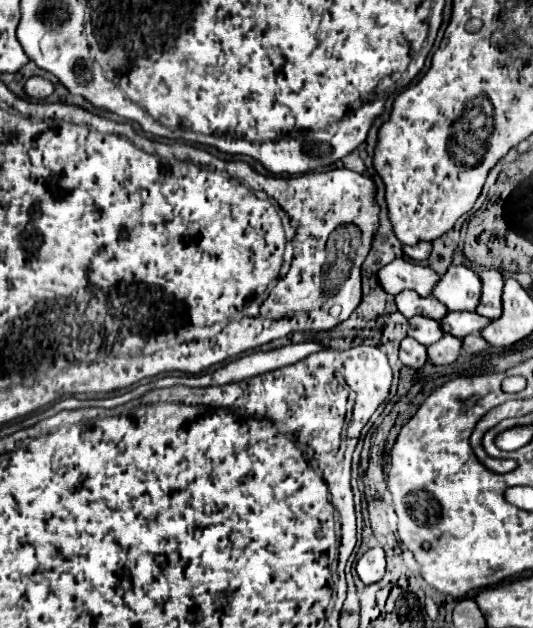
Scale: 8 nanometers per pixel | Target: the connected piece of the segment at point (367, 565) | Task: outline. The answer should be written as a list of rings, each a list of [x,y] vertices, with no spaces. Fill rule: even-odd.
[[[374,546],[370,548],[368,552],[364,552],[364,556],[358,560],[356,564],[356,570],[358,570],[358,576],[364,584],[374,584],[378,582],[382,576],[384,576],[384,568],[386,568],[386,562],[384,562],[384,550],[380,546]]]

